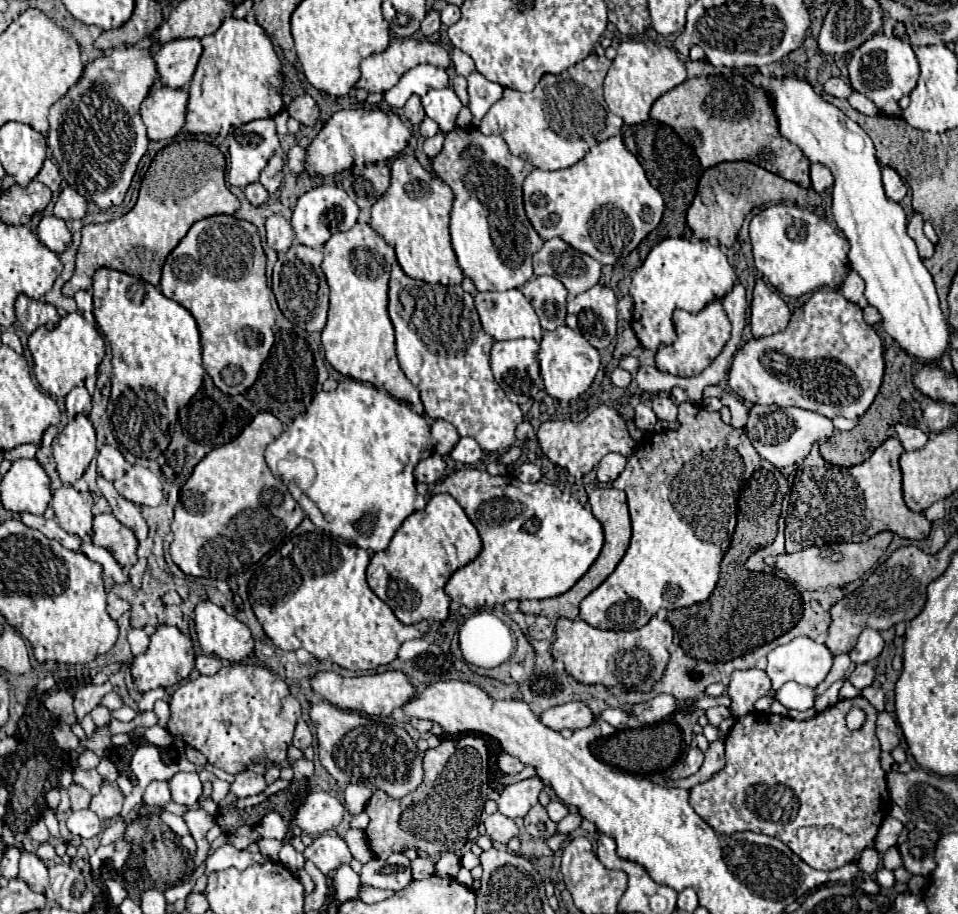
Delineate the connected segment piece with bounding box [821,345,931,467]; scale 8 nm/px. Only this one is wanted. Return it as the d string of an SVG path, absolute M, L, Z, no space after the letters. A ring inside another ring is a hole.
M889 345L889 348L885 349L884 360L885 373L883 382L874 402L851 431L847 431L847 433L835 431L835 435L831 435L821 445L821 457L825 461L829 461L833 465L841 465L841 467L853 467L853 465L863 463L885 439L891 437L889 433L883 433L883 423L889 423L889 425L895 425L895 423L905 423L907 425L909 423L913 427L921 427L923 431L929 431L929 427L923 421L925 419L923 409L925 409L925 405L931 403L931 399L925 399L913 387L913 377L911 377L913 361L909 359L909 355L899 345ZM891 357L895 361L891 361Z

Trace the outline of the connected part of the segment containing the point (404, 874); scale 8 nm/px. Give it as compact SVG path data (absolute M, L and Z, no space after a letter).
M393 853L389 859L371 859L361 871L361 883L379 889L401 891L411 881L411 859L403 853Z

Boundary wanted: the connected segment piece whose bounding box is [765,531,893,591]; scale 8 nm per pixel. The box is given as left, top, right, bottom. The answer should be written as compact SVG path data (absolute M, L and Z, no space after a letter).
M883 531L871 537L867 543L835 543L825 547L809 547L799 553L769 556L765 558L765 563L770 567L781 569L807 591L817 591L821 587L843 587L851 581L857 581L865 571L869 571L885 553L891 539L893 539L893 533Z

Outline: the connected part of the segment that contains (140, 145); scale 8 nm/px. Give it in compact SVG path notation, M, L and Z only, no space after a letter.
M119 47L113 49L109 55L103 55L87 63L81 81L73 89L69 89L69 93L61 97L49 111L51 127L47 135L47 145L61 169L61 177L67 181L69 187L81 193L87 201L93 201L99 209L109 209L123 203L131 179L137 171L137 165L147 151L149 139L139 115L139 105L147 97L149 87L155 79L157 67L149 49Z

